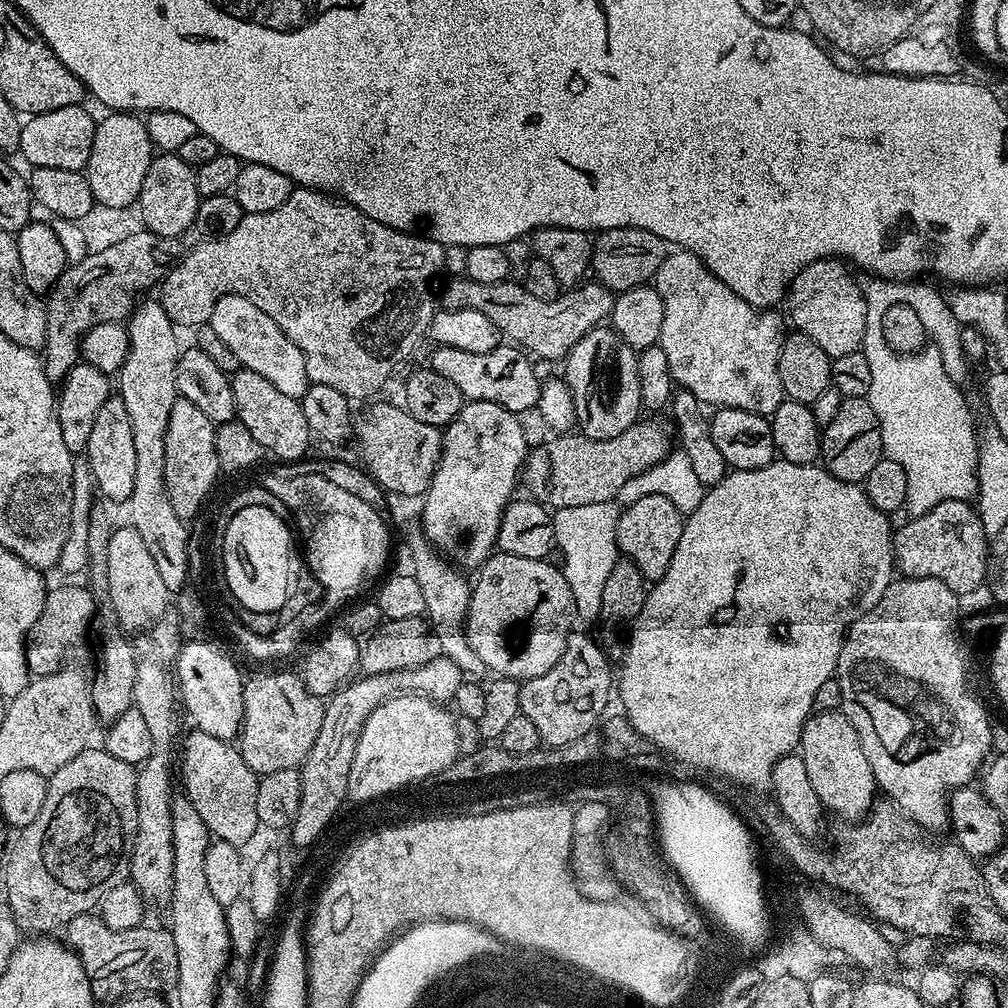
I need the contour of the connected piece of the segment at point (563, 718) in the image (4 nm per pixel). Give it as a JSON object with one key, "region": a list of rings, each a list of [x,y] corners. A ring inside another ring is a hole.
{"region":[[[573,634],[568,638],[562,658],[558,658],[546,674],[521,683],[520,715],[534,722],[541,741],[549,749],[557,749],[583,738],[600,723],[611,692],[613,695],[614,672],[608,669],[603,650],[590,637]]]}

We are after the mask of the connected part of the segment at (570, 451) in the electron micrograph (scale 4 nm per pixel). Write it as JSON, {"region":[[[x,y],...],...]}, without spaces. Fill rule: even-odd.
{"region":[[[641,418],[635,424],[631,424],[618,438],[606,438],[595,440],[583,434],[556,434],[553,440],[540,444],[531,449],[522,469],[522,488],[527,495],[544,505],[549,510],[557,510],[564,507],[593,505],[607,500],[615,501],[625,485],[626,480],[650,470],[656,464],[667,458],[674,448],[674,428],[664,418]]]}

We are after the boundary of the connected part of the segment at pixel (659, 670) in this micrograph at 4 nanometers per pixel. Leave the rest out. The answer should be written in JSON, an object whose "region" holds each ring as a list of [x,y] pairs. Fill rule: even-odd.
{"region":[[[777,458],[771,464],[762,466],[758,470],[729,471],[722,482],[718,482],[713,488],[707,489],[705,496],[702,498],[701,505],[686,516],[682,538],[678,538],[678,550],[674,550],[674,558],[670,558],[670,566],[666,566],[666,574],[662,574],[662,578],[655,581],[648,588],[646,602],[642,606],[638,618],[632,623],[631,629],[627,633],[627,636],[629,635],[628,645],[624,648],[624,661],[620,664],[620,672],[618,668],[618,696],[620,692],[620,704],[627,712],[632,712],[632,721],[636,723],[636,728],[640,728],[640,732],[648,732],[648,736],[652,740],[656,740],[656,744],[664,744],[664,748],[668,748],[668,752],[676,752],[674,756],[684,756],[684,760],[697,770],[703,770],[712,776],[713,774],[721,776],[724,780],[733,780],[734,783],[741,784],[744,788],[752,788],[748,790],[756,794],[767,793],[772,787],[774,766],[784,756],[793,755],[797,751],[804,724],[816,707],[818,686],[822,686],[822,682],[835,677],[838,654],[840,653],[841,646],[844,644],[844,636],[848,632],[848,627],[854,622],[861,620],[870,610],[874,610],[874,606],[878,606],[882,594],[886,594],[886,590],[892,584],[894,569],[896,568],[896,555],[892,549],[894,524],[891,524],[888,520],[891,520],[889,513],[878,510],[874,506],[874,502],[870,502],[867,491],[860,484],[842,482],[838,478],[831,476],[827,468],[817,466],[816,464],[795,464],[794,462],[786,462]]]}

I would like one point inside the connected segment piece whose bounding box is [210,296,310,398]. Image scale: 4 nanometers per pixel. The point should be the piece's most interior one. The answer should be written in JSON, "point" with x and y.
{"point":[257,341]}

